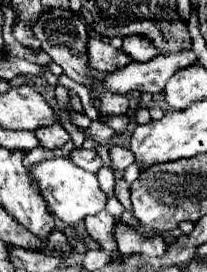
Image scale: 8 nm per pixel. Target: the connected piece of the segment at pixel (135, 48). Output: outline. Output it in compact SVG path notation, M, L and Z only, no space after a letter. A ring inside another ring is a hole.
M123 37L123 51L133 59L133 61L149 61L155 57L155 47L147 43L143 37Z

